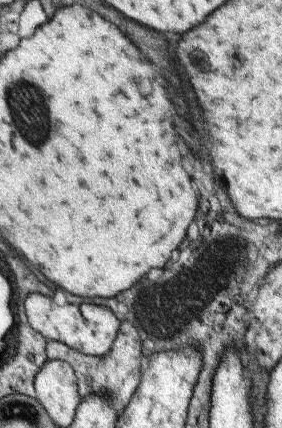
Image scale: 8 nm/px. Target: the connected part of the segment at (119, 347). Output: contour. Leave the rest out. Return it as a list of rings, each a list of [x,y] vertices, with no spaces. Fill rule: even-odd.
[[[122,321],[113,348],[104,355],[89,356],[55,340],[47,340],[44,351],[48,360],[69,362],[69,366],[74,370],[77,379],[77,390],[81,399],[90,393],[99,394],[102,392],[103,396],[108,396],[116,409],[121,411],[125,408],[128,400],[132,399],[133,393],[141,383],[141,366],[144,352],[141,349],[140,332],[127,321]]]

